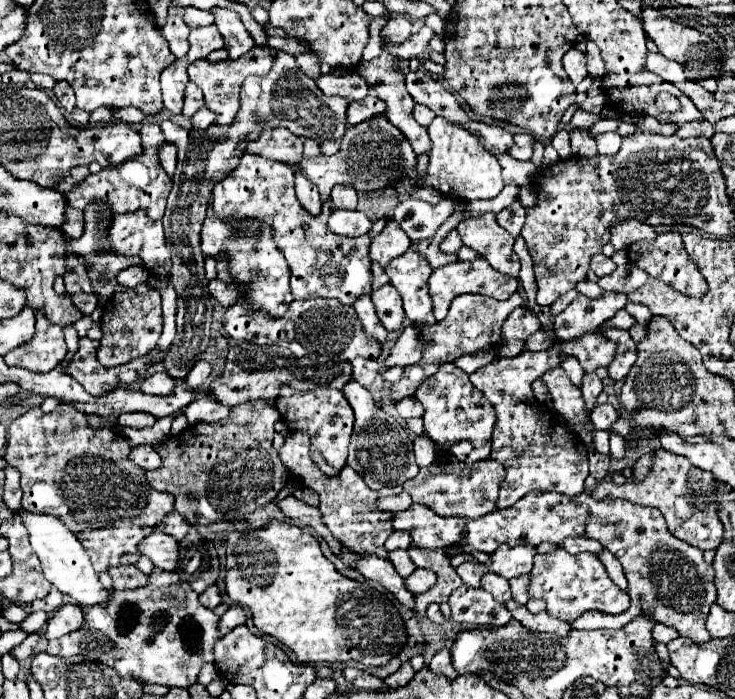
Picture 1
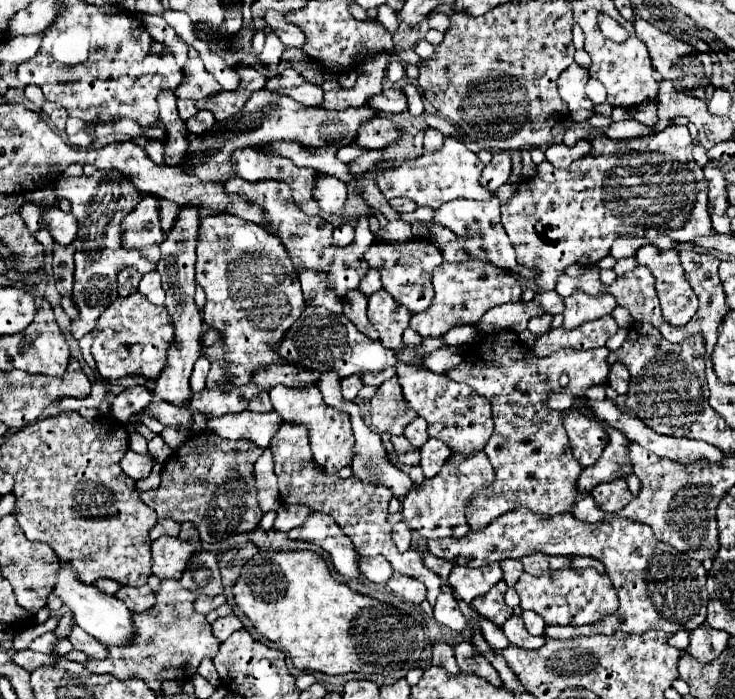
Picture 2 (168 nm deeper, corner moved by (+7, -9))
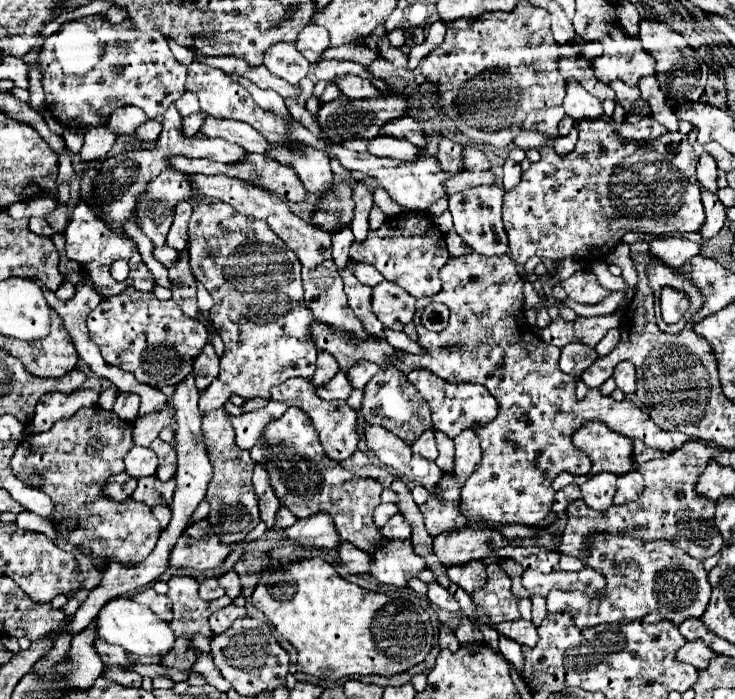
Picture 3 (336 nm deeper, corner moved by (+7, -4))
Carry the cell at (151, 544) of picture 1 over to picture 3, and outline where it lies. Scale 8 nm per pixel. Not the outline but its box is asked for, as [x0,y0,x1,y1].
[168,520,228,572]

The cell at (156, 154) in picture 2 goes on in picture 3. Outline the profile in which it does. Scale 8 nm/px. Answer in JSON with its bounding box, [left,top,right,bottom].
[136,120,162,144]

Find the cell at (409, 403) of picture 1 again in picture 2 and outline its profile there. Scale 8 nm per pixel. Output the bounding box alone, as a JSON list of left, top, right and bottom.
[404,417,428,449]

